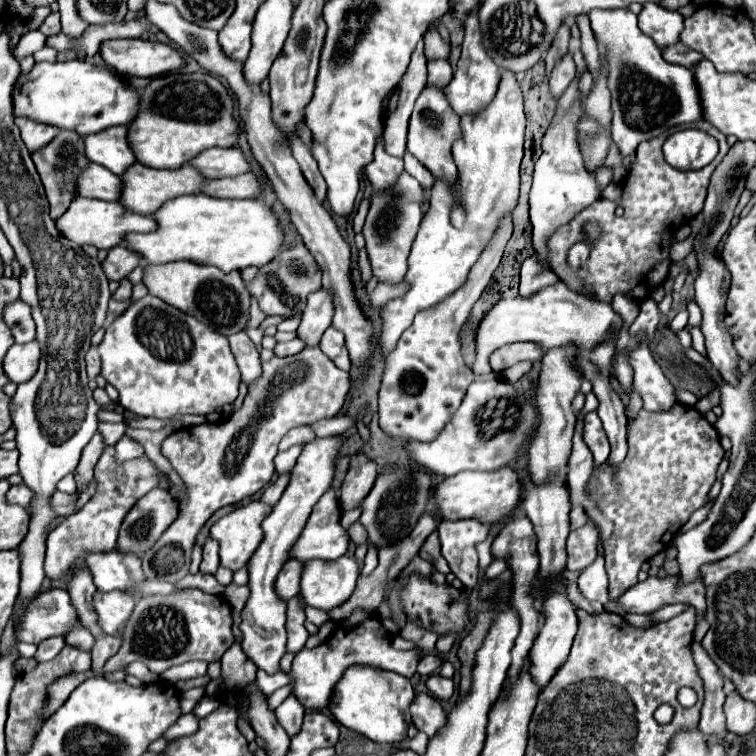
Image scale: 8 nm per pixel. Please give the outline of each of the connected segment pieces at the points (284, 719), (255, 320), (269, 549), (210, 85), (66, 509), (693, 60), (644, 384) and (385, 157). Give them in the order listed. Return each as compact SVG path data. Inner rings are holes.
M288 696L288 698L276 708L276 716L278 716L278 722L282 724L282 728L286 730L286 734L292 738L292 736L298 734L300 728L302 728L304 706L302 706L294 696Z
M251 298L250 305L250 318L248 322L248 328L257 328L266 318L266 315L259 308L258 302L255 298Z
M328 436L328 438L314 438L312 442L304 444L302 454L292 468L292 478L274 506L274 510L268 514L268 518L262 522L264 530L264 540L250 558L248 570L250 570L250 598L242 610L242 650L244 654L266 674L276 674L280 670L280 658L286 652L286 604L276 596L274 592L274 580L276 574L280 572L282 564L288 560L288 550L300 536L312 506L318 502L318 498L330 488L332 476L334 476L334 460L340 456L340 446L342 440L338 436Z
M168 72L164 76L154 78L140 96L140 110L136 118L128 124L128 140L130 148L134 148L134 156L138 162L150 166L150 168L180 168L188 160L192 160L202 150L214 148L214 146L234 146L238 140L238 124L232 118L234 102L226 88L220 84L218 78L212 78L212 74L196 72Z
M54 492L54 496L50 498L50 506L54 508L54 512L56 512L58 516L64 516L64 514L72 514L72 512L74 512L76 500L74 500L74 496L70 496L70 494Z
M682 42L674 44L672 48L666 48L662 52L662 56L670 64L680 64L680 66L686 66L686 68L694 68L694 64L698 64L698 60L704 60L702 54L686 48Z
M642 344L642 348L636 348L630 354L630 364L634 368L632 388L640 392L644 400L644 410L650 412L670 410L672 404L676 402L674 386L666 380L660 366L652 358L648 344Z
M384 136L378 138L376 150L374 150L374 160L364 168L374 192L380 192L382 188L392 188L394 184L398 184L398 176L404 172L402 158L390 156L384 150L382 140L384 140Z

